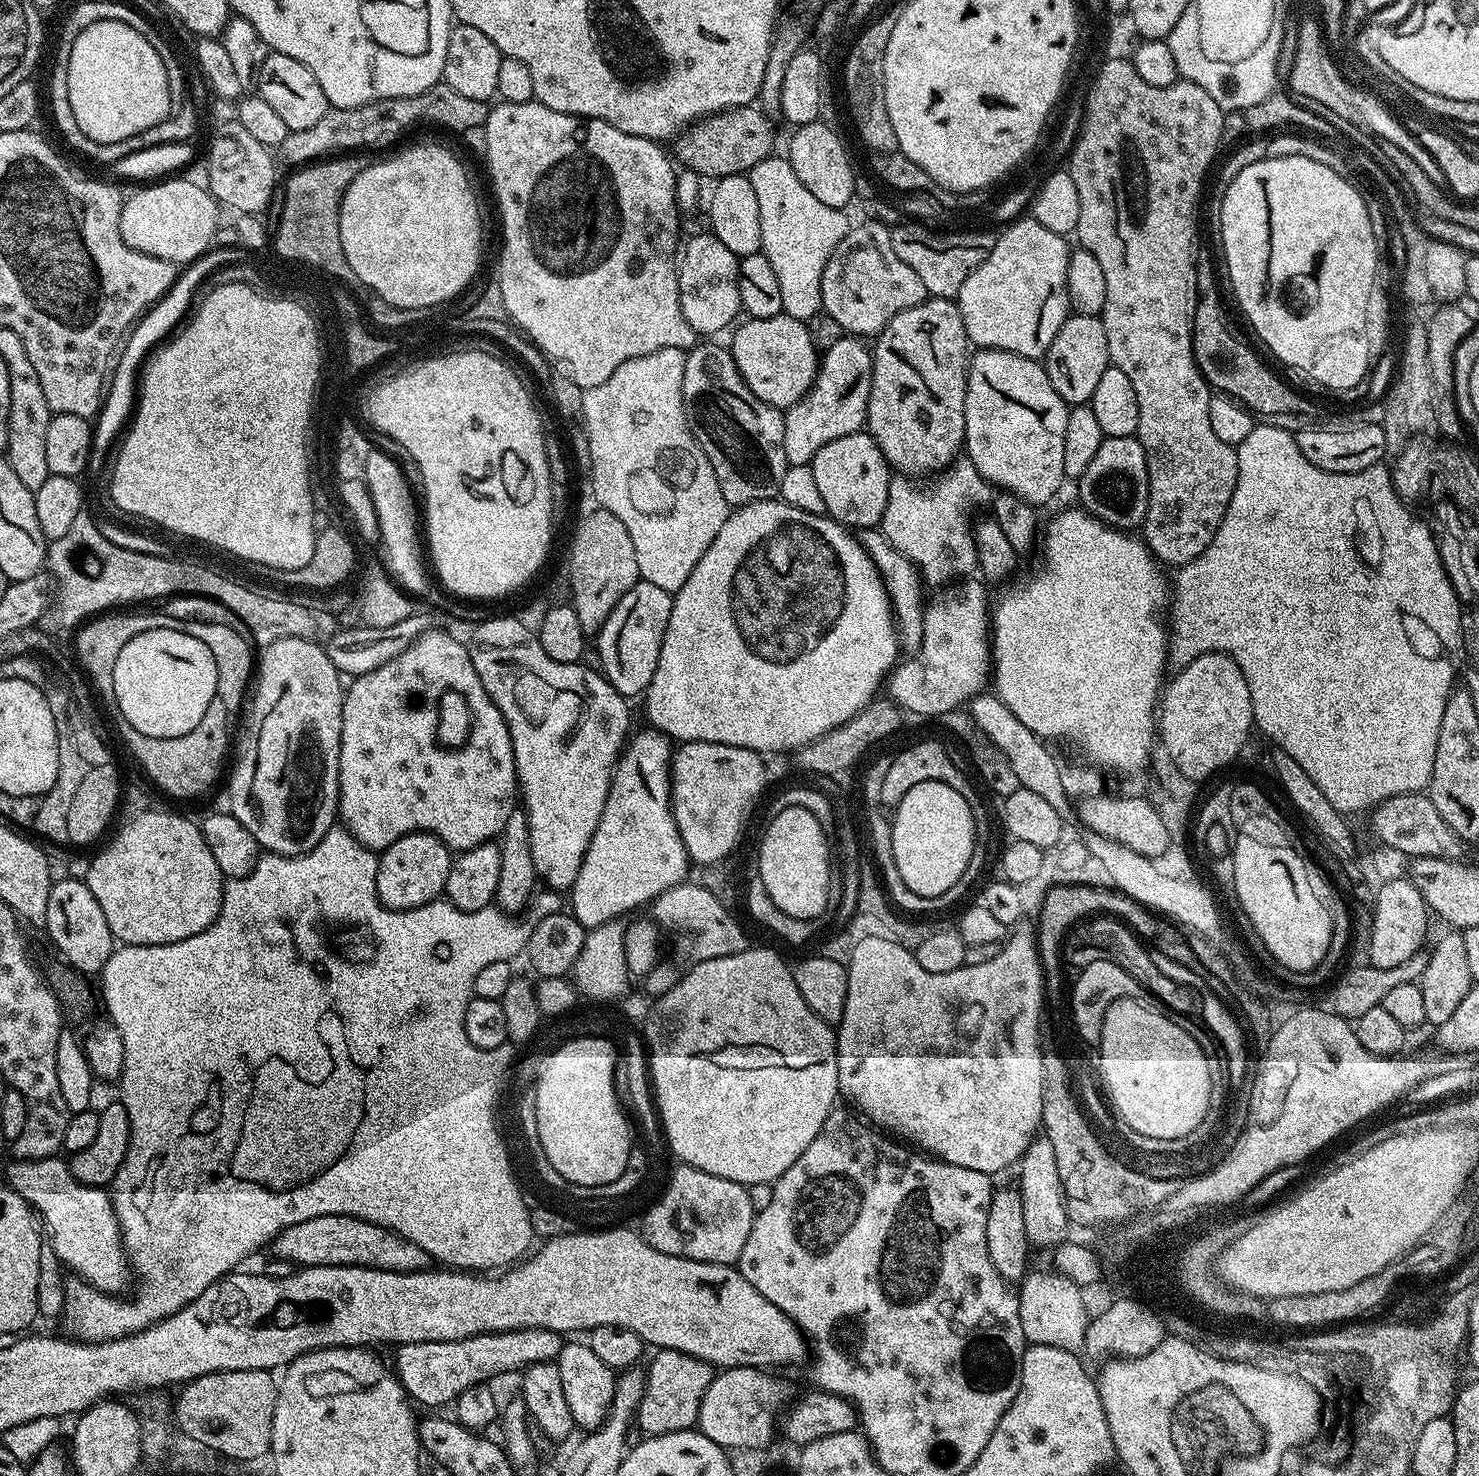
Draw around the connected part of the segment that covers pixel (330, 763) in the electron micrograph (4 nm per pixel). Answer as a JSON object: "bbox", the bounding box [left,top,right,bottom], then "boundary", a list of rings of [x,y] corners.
{"bbox":[228,638,346,856],"boundary":[[[282,638],[281,640],[276,640],[273,644],[267,645],[263,649],[264,652],[259,653],[258,656],[258,667],[254,672],[254,684],[256,682],[256,693],[252,696],[252,709],[248,712],[248,725],[244,728],[244,737],[240,740],[240,753],[236,756],[236,765],[232,768],[232,781],[228,784],[228,800],[232,805],[230,805],[230,811],[234,818],[238,818],[238,822],[242,822],[242,826],[246,826],[246,830],[250,830],[250,834],[254,834],[254,838],[259,842],[261,849],[265,853],[275,854],[278,856],[305,856],[310,850],[314,850],[314,846],[318,846],[318,842],[322,842],[322,838],[328,831],[333,828],[338,820],[338,805],[340,802],[340,731],[342,730],[342,706],[344,705],[344,693],[346,691],[345,685],[342,683],[340,685],[340,680],[342,681],[341,673],[336,671],[334,662],[330,662],[327,651],[321,645],[315,644],[314,642],[306,642],[302,638]]]}

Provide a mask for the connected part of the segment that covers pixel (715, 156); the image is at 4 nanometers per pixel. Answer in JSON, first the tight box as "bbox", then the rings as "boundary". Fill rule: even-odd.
{"bbox":[675,106,776,178],"boundary":[[[756,106],[730,108],[727,112],[703,117],[675,137],[675,163],[687,171],[697,172],[701,178],[743,176],[754,166],[758,166],[758,162],[773,155],[775,148],[772,147],[776,144],[776,136],[767,119],[771,120]]]}

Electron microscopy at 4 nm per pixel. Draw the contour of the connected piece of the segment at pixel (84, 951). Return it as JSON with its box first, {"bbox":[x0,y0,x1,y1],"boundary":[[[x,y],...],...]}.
{"bbox":[44,878,114,977],"boundary":[[[71,878],[57,879],[46,902],[44,928],[52,944],[64,955],[65,965],[71,966],[85,977],[95,977],[106,966],[114,951],[114,937],[110,926],[106,926],[106,914],[98,906],[98,898],[90,894],[87,883]]]}

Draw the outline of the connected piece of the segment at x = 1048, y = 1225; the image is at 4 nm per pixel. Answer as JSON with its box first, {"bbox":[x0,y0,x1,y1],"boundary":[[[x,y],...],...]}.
{"bbox":[1018,1134,1070,1246],"boundary":[[[1040,1134],[1035,1140],[1026,1146],[1026,1150],[1020,1156],[1018,1169],[1020,1168],[1020,1181],[1018,1187],[1022,1194],[1022,1215],[1026,1221],[1026,1234],[1033,1245],[1050,1244],[1056,1246],[1069,1234],[1070,1221],[1068,1219],[1068,1207],[1064,1204],[1064,1191],[1062,1190],[1062,1178],[1058,1178],[1058,1161],[1054,1158],[1054,1146],[1048,1141],[1048,1137]]]}

